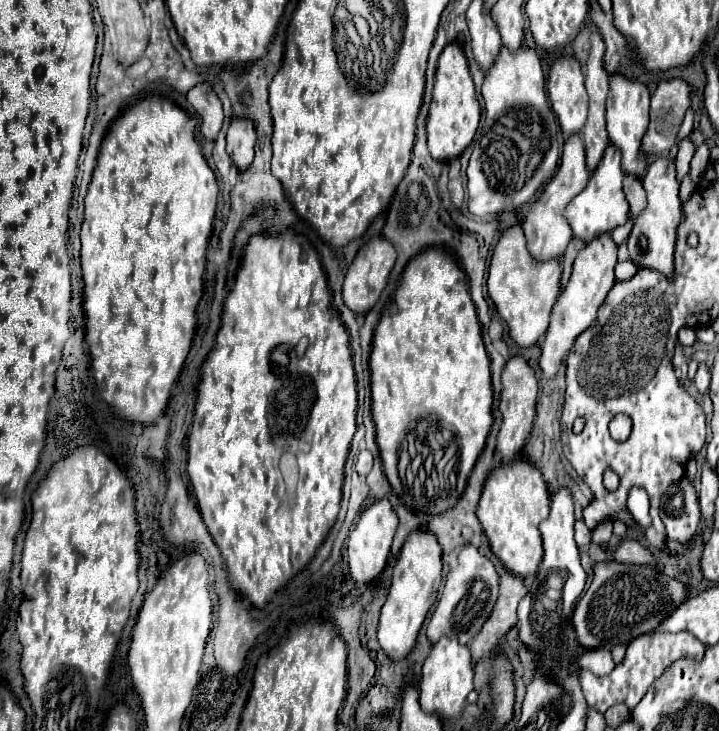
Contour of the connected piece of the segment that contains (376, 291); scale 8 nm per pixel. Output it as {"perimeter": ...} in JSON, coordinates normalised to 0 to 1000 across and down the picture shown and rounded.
{"perimeter":[[[523,323],[517,326],[509,337],[501,339],[501,345],[495,347],[487,369],[481,372],[478,380],[478,391],[476,391],[476,405],[478,405],[478,416],[492,427],[492,430],[509,430],[529,408],[531,397],[540,389],[540,378],[542,369],[551,358],[551,342],[542,331],[537,331],[537,326]]]}

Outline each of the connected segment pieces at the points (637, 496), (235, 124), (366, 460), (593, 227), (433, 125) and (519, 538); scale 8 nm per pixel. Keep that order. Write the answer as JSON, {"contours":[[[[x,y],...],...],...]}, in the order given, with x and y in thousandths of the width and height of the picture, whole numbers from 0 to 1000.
{"contours":[[[[889,666],[878,668],[872,684],[872,695],[886,717],[893,722],[904,720],[905,717],[903,687],[901,676],[896,669]]],[[[323,161],[317,175],[317,213],[323,224],[339,235],[348,230],[353,219],[353,197],[356,197],[356,178],[353,170],[342,161]]],[[[503,616],[498,624],[498,632],[495,632],[495,646],[501,651],[509,651],[515,643],[517,643],[517,621],[512,616]]],[[[846,197],[832,230],[818,246],[818,254],[787,282],[787,298],[801,326],[821,331],[834,320],[851,317],[857,309],[873,301],[873,274],[865,263],[865,244],[868,244],[868,235],[862,230],[862,205],[854,197]]],[[[637,60],[620,63],[609,82],[609,96],[606,96],[606,115],[604,115],[604,129],[601,129],[601,142],[598,142],[598,156],[592,164],[592,178],[595,178],[595,205],[604,219],[626,219],[637,216],[643,205],[656,194],[668,167],[668,142],[662,137],[659,126],[659,112],[651,96],[651,82]]],[[[712,629],[687,640],[673,662],[665,689],[665,711],[695,769],[726,791],[743,788],[754,769],[754,733],[748,717],[762,706],[765,676],[751,643],[734,629]]]]}

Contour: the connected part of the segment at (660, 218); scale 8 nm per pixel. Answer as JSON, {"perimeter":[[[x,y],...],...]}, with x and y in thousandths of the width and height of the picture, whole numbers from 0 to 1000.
{"perimeter":[[[918,213],[904,227],[898,241],[893,244],[898,265],[901,265],[901,282],[898,287],[885,298],[879,320],[873,326],[873,345],[876,356],[890,367],[907,367],[918,375],[937,380],[937,337],[940,337],[940,312],[949,301],[949,276],[943,268],[946,249],[940,244],[937,219]]]}

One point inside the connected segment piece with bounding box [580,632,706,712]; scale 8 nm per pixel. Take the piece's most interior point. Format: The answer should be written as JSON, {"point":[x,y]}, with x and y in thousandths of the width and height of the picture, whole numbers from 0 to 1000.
{"point":[901,897]}

